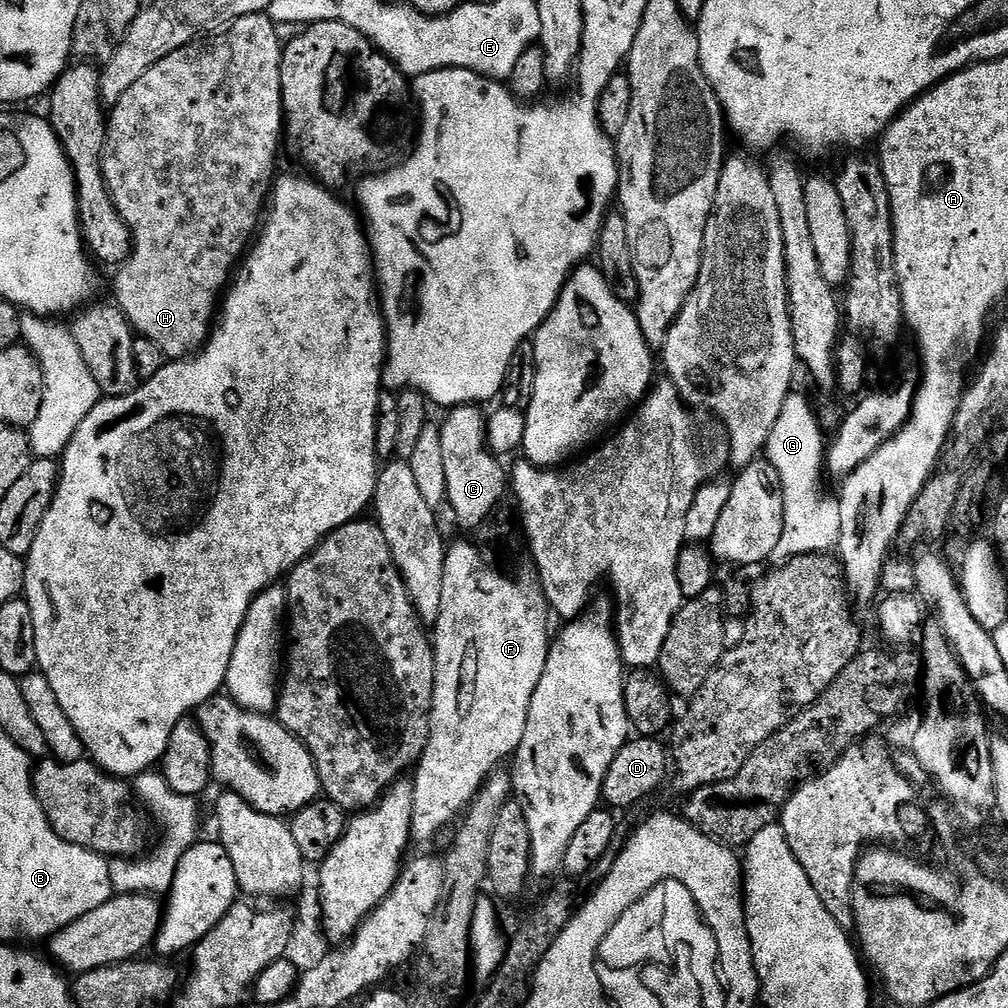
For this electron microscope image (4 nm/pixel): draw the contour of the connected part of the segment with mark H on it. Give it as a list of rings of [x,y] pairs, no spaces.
[[[263,12],[250,14],[246,18],[238,18],[224,32],[192,44],[182,46],[182,50],[174,50],[174,54],[166,54],[162,62],[150,66],[116,104],[111,105],[107,117],[108,133],[102,158],[102,168],[106,178],[106,186],[114,202],[118,214],[122,214],[122,222],[132,231],[132,253],[126,262],[120,265],[116,276],[116,297],[114,303],[121,314],[132,325],[137,337],[144,337],[154,342],[169,361],[185,359],[189,354],[195,354],[208,342],[212,329],[218,319],[218,305],[241,263],[250,245],[258,235],[262,224],[262,213],[266,201],[274,187],[276,172],[276,155],[280,152],[280,136],[286,132],[286,117],[284,115],[284,99],[282,98],[282,39],[278,26]]]

